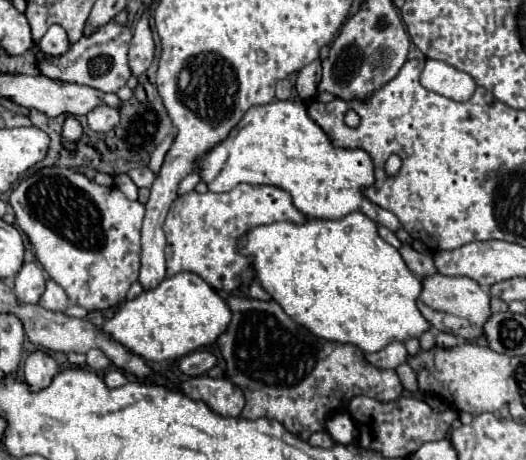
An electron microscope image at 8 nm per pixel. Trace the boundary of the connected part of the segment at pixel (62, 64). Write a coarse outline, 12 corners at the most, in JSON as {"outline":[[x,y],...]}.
{"outline":[[111,21],[61,57],[51,79],[117,93],[131,77],[131,29]]}

